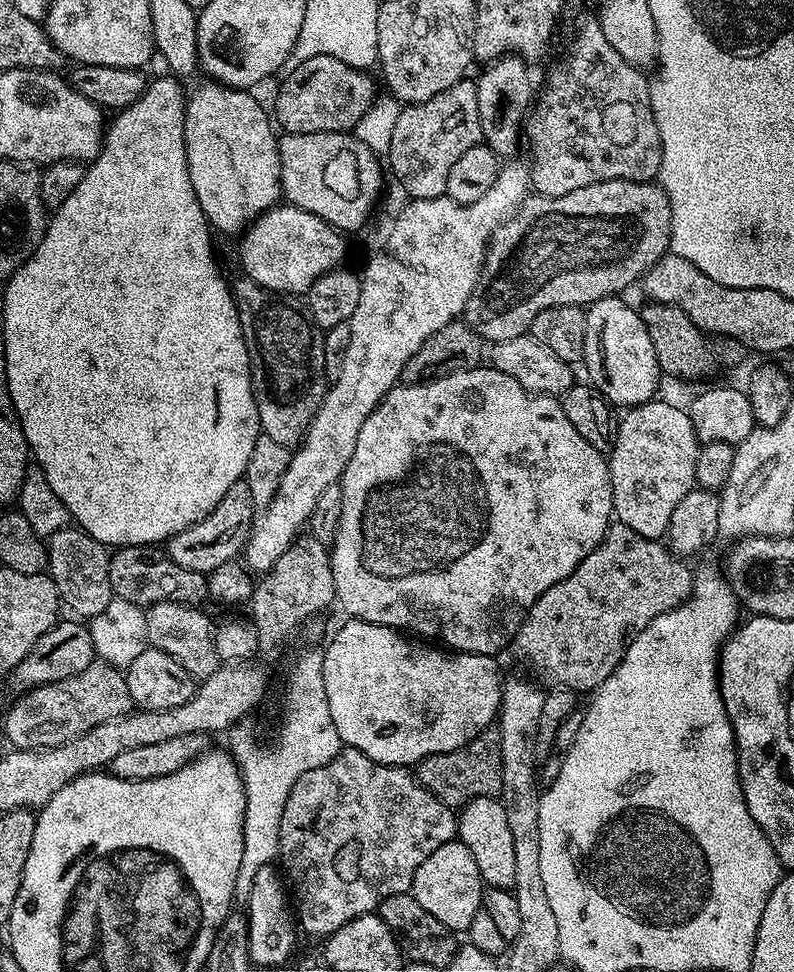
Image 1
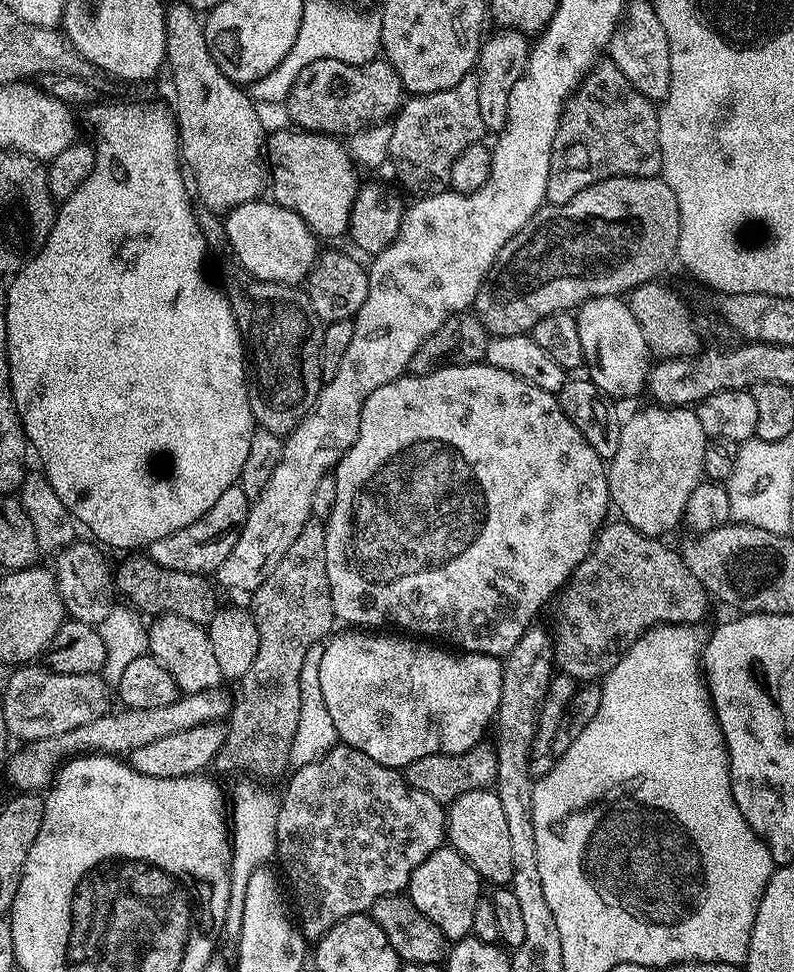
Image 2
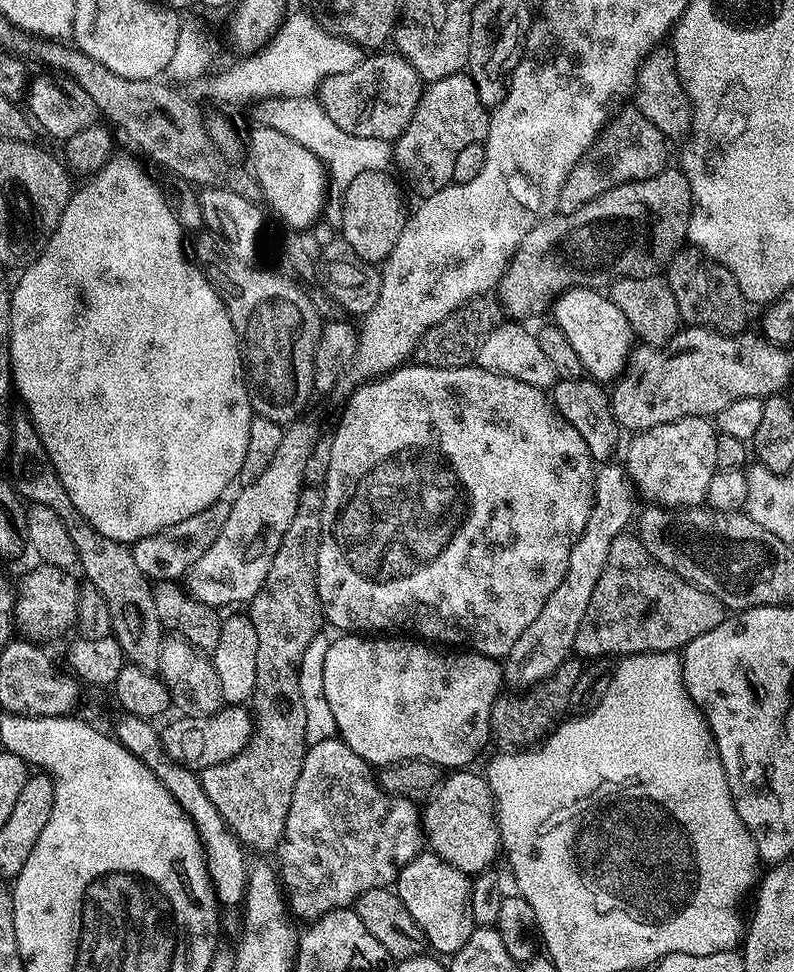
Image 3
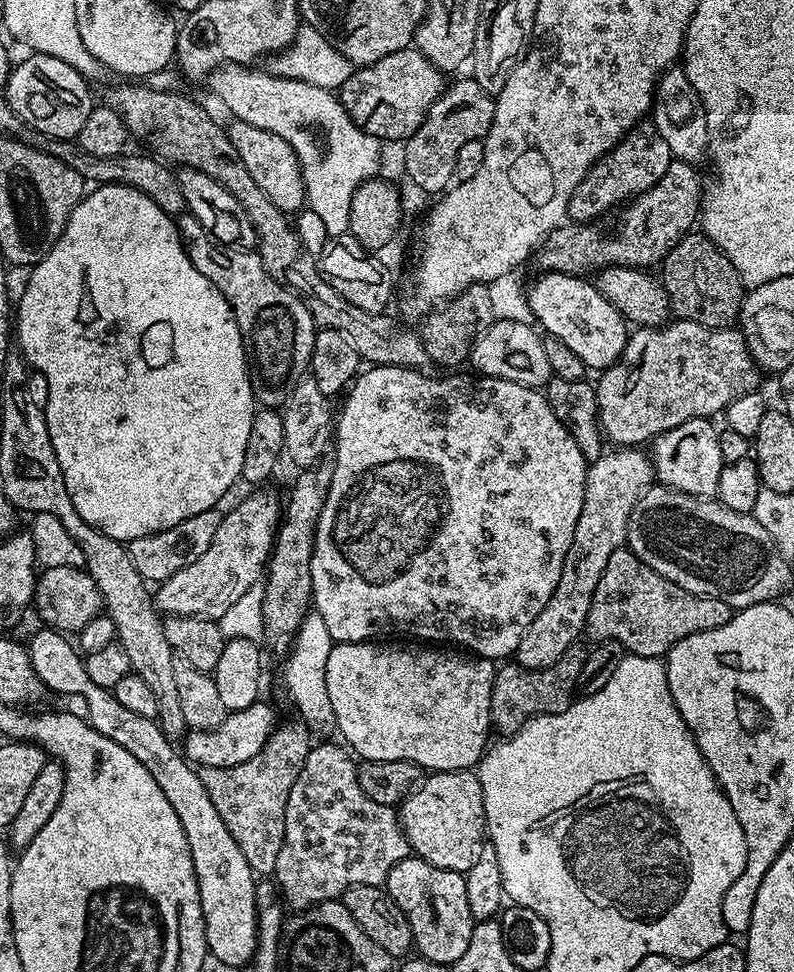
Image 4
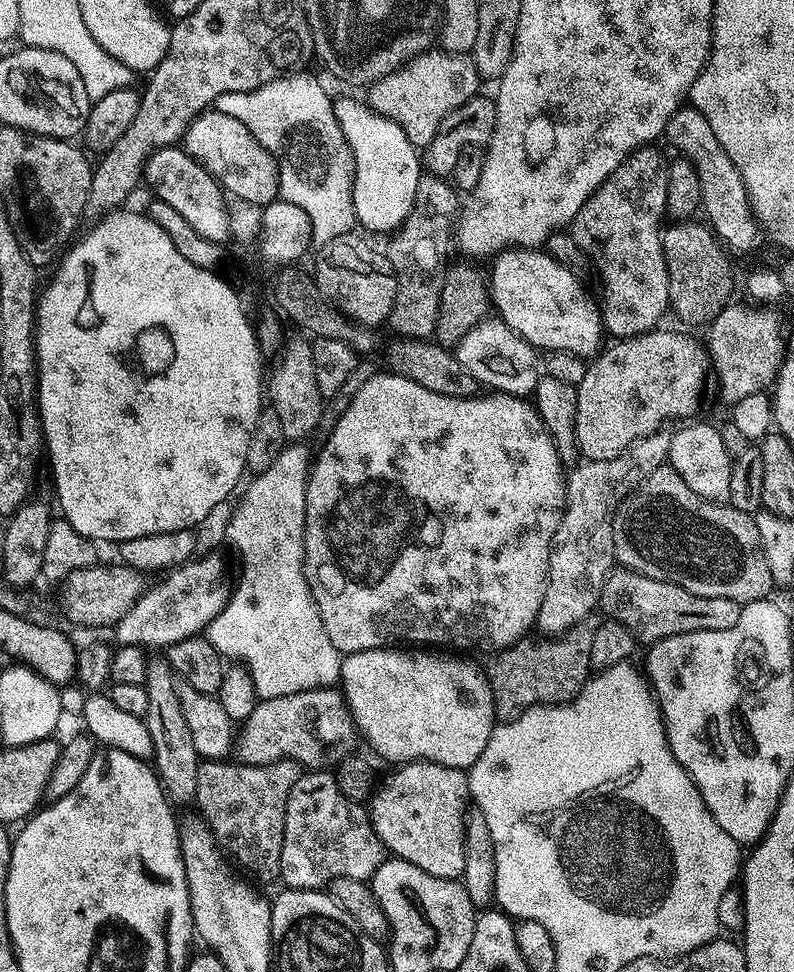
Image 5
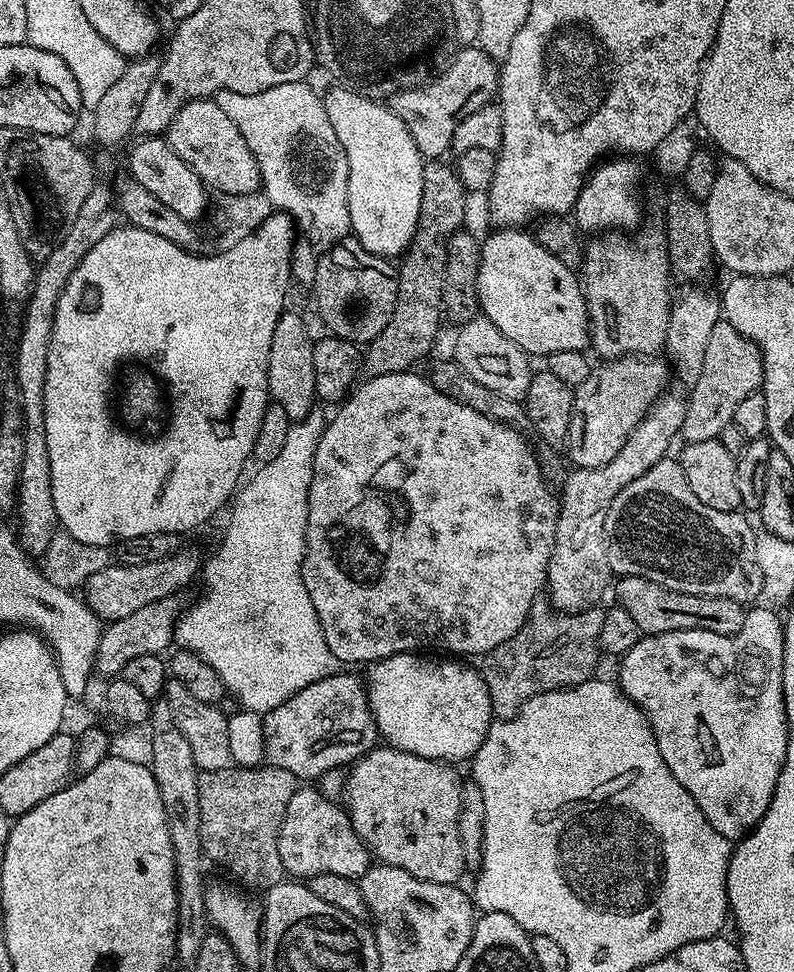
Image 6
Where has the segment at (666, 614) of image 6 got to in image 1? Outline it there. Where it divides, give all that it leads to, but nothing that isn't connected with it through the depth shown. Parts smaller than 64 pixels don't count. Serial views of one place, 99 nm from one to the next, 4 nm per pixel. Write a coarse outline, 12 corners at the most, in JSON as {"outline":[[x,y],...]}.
{"outline":[[619,522],[524,613],[514,649],[591,693],[693,569]]}

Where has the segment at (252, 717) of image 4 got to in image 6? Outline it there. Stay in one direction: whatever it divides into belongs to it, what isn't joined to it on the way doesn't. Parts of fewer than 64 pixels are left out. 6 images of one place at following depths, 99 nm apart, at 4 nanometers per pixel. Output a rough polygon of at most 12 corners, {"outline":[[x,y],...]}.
{"outline":[[337,670],[263,713],[264,760],[298,778],[378,744],[363,679]]}

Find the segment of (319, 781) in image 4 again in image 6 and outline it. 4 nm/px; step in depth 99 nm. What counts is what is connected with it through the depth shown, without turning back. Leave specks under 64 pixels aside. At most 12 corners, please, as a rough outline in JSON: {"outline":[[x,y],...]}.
{"outline":[[297,787],[278,834],[292,878],[356,880],[370,849],[337,801]]}

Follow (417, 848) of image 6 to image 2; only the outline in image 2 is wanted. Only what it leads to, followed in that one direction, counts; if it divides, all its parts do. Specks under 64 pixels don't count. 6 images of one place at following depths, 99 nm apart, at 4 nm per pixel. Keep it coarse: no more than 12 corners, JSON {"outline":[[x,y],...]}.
{"outline":[[495,790],[447,805],[446,840],[481,881],[511,881],[510,826]]}

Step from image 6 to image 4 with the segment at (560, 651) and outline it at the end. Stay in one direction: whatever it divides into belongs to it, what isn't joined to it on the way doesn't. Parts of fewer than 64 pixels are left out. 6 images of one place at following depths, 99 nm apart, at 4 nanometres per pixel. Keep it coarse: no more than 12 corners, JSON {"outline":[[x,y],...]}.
{"outline":[[580,642],[542,670],[496,669],[492,728],[565,712],[588,648]]}

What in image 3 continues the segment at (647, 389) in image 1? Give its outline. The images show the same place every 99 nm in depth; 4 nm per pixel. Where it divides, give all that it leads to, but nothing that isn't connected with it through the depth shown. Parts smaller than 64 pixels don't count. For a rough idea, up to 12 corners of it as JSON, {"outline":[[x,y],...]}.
{"outline":[[603,291],[554,305],[585,373],[615,382],[634,351],[632,323]]}

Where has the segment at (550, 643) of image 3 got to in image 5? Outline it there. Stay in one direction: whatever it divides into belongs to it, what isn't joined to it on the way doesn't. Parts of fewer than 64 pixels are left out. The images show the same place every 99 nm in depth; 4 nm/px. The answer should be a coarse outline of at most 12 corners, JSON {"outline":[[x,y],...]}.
{"outline":[[672,432],[567,473],[534,625],[597,611],[616,564],[612,516],[665,464]]}

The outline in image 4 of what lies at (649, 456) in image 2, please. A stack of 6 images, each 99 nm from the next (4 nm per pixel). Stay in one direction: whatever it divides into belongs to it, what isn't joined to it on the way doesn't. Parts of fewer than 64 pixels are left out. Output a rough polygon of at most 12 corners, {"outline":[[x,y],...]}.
{"outline":[[708,418],[650,444],[665,488],[715,497],[725,463]]}

